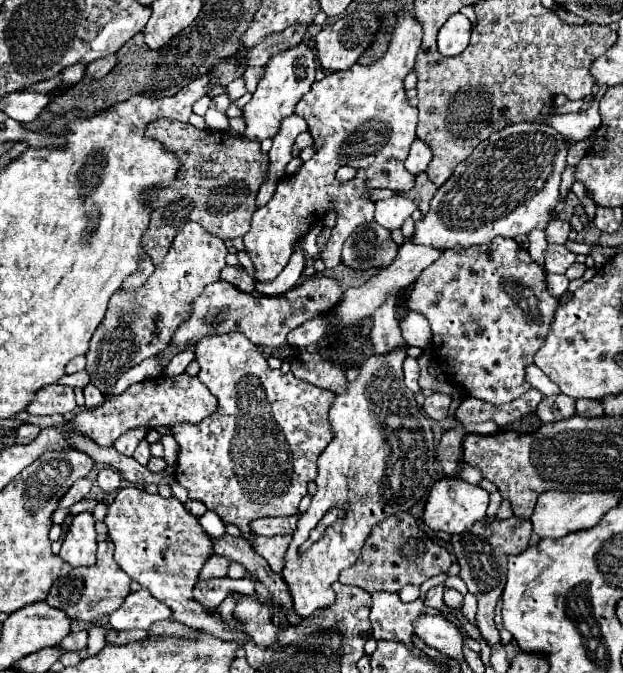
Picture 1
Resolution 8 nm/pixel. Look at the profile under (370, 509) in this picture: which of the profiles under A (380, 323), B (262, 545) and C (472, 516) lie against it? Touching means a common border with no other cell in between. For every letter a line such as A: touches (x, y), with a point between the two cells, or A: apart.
A: touches (389, 352)
B: touches (285, 553)
C: touches (430, 484)

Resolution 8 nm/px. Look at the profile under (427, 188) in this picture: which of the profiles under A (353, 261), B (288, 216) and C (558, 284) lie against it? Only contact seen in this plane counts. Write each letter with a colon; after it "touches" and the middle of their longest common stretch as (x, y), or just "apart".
A: apart
B: touches (410, 188)
C: apart

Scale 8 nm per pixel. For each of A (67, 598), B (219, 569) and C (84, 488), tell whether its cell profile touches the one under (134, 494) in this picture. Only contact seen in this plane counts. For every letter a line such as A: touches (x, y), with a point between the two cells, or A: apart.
A: touches (117, 562)
B: touches (203, 565)
C: apart

